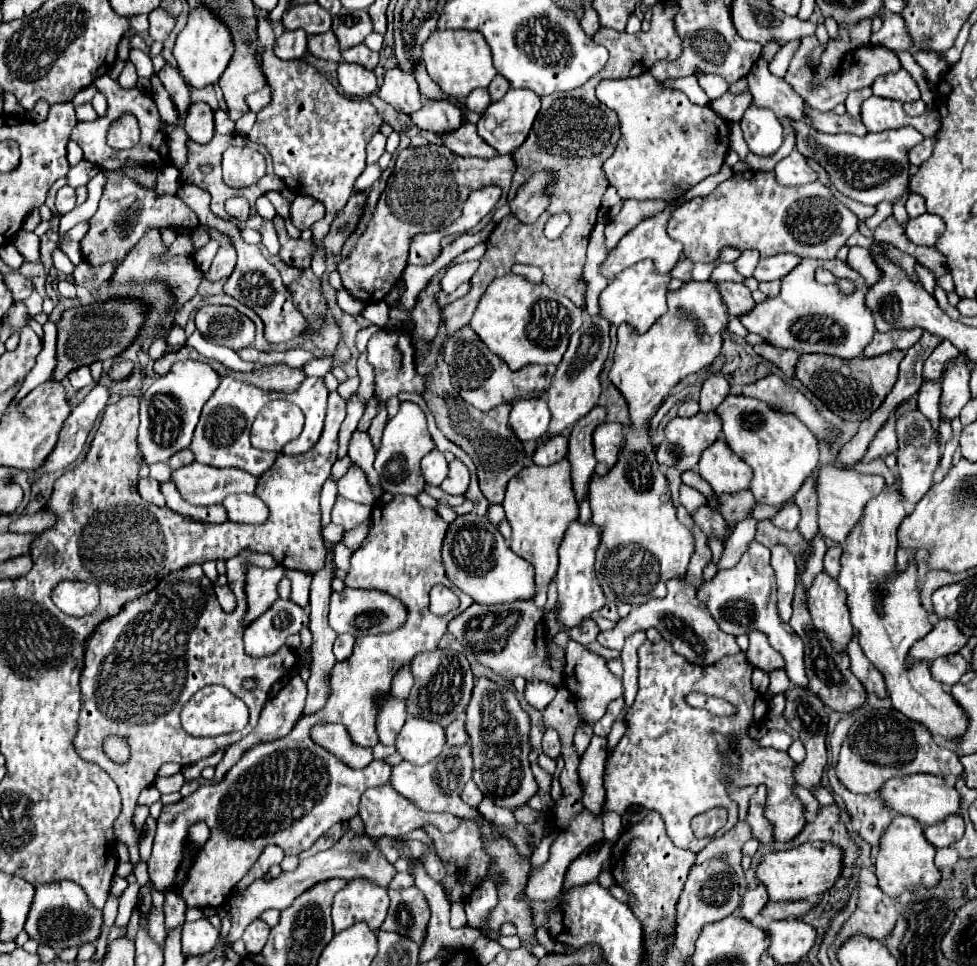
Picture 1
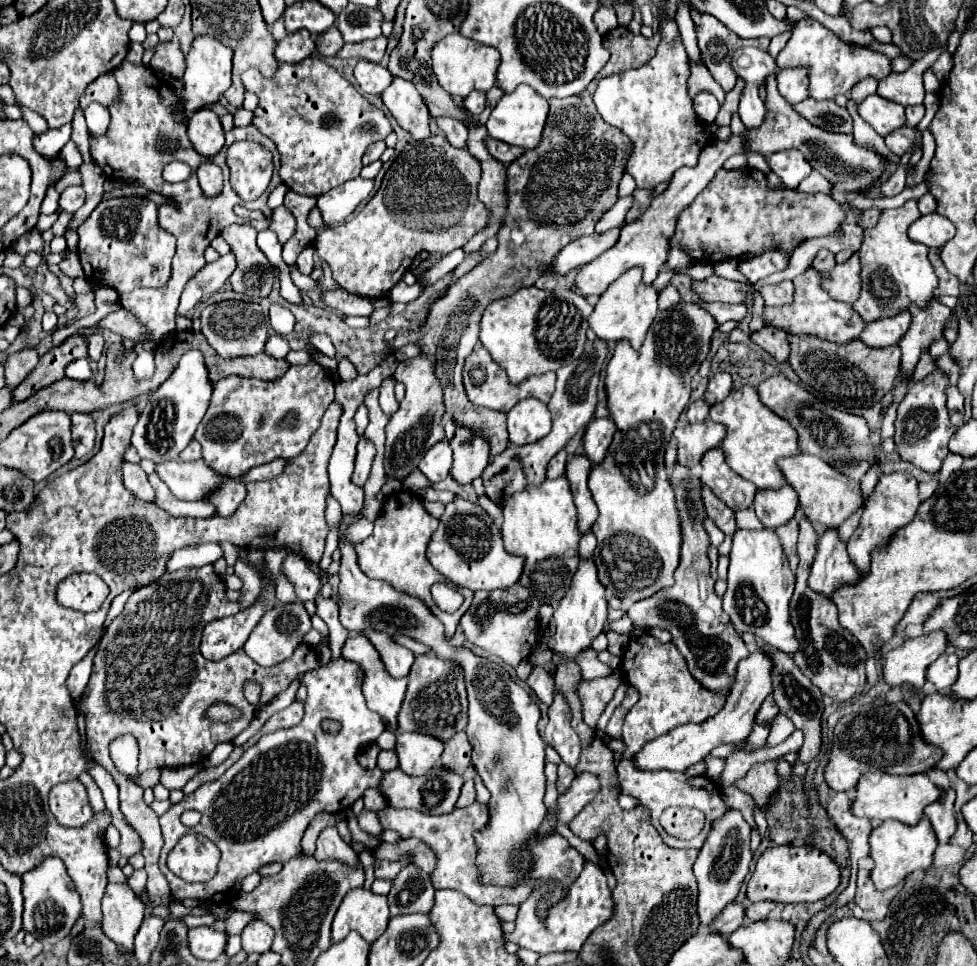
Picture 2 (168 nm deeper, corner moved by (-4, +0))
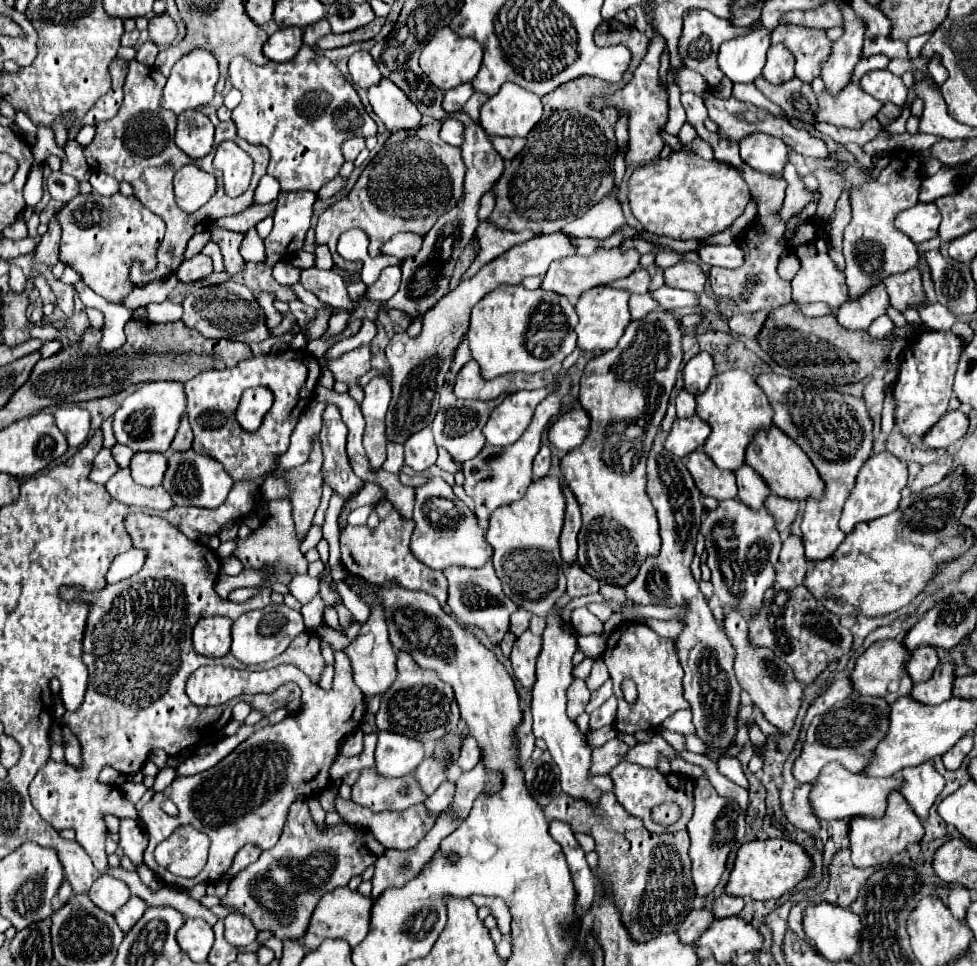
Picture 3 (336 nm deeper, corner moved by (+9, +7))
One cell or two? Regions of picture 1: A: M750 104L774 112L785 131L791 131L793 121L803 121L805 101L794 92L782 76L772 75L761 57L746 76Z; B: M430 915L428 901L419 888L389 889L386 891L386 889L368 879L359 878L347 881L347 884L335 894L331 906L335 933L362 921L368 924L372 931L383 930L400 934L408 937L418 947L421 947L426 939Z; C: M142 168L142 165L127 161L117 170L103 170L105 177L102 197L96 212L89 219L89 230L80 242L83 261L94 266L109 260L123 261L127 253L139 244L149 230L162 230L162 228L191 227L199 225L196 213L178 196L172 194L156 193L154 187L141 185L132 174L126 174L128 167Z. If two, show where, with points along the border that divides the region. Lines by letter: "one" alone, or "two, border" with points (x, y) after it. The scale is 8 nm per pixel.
A: one
B: two, border (387, 891), (388, 907), (385, 917), (379, 925), (379, 929)
C: one

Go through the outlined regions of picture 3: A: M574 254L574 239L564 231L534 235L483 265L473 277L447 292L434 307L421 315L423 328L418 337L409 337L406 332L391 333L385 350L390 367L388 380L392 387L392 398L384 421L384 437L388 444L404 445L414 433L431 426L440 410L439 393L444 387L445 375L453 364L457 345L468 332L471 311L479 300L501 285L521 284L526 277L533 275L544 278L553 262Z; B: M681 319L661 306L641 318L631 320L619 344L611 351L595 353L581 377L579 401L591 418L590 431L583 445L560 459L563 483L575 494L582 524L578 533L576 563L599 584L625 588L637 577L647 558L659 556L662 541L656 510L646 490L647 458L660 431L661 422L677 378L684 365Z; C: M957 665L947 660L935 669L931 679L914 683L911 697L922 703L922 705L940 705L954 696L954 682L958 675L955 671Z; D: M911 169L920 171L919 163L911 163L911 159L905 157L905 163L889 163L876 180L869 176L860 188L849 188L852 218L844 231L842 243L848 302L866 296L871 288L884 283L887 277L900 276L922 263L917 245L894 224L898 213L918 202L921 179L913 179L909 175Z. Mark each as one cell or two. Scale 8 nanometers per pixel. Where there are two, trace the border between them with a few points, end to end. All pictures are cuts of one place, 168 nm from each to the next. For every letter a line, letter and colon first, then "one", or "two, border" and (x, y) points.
A: one
B: one
C: one
D: one

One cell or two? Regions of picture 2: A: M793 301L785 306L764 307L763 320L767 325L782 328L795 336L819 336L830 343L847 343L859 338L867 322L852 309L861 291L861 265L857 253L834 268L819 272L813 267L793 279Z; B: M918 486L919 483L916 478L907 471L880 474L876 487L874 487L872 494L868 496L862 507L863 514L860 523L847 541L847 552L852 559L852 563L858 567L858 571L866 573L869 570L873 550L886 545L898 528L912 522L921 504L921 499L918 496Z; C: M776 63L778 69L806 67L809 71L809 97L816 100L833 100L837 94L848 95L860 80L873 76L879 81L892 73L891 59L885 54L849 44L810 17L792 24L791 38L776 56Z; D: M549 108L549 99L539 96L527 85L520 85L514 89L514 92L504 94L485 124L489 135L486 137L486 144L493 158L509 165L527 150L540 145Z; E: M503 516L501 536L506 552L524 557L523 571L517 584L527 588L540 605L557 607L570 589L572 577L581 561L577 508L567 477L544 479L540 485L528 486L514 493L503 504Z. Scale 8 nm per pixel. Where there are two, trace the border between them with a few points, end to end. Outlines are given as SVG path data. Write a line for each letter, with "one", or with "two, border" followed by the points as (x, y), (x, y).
A: two, border (820, 272), (820, 286), (833, 299), (850, 305)
B: one
C: one
D: two, border (489, 137), (491, 136), (506, 143), (521, 146), (526, 150)
E: one

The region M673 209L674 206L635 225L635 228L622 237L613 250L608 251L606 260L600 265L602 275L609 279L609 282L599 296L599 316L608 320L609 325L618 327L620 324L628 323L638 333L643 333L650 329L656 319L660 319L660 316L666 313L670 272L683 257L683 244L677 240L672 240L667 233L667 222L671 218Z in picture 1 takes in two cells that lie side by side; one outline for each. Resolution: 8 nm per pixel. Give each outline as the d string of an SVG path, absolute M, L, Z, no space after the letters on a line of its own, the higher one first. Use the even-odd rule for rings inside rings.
M674 206L665 209L664 212L657 213L655 216L646 218L622 237L615 248L608 251L606 260L600 265L602 275L606 279L613 279L625 268L647 259L652 259L656 272L670 275L670 272L683 257L683 244L677 242L677 240L672 240L667 233L667 222L671 218L673 209Z
M652 259L632 264L615 278L609 279L608 285L599 296L599 316L608 320L609 325L615 327L628 323L638 331L647 332L667 311L668 284L671 276L655 271Z

